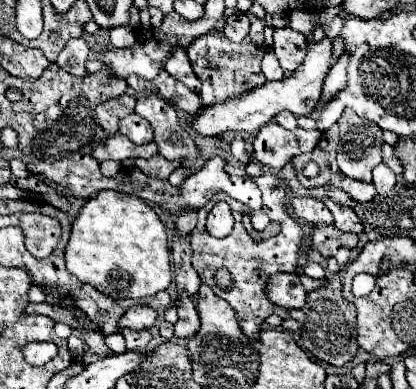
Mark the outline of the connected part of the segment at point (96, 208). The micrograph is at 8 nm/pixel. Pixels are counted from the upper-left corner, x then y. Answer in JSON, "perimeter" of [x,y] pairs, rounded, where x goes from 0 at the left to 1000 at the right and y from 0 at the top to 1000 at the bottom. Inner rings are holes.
{"perimeter":[[[274,488],[240,491],[236,501],[207,517],[207,527],[192,537],[188,558],[173,573],[168,614],[159,630],[159,686],[197,728],[221,733],[226,743],[269,769],[298,769],[298,763],[337,769],[375,758],[380,748],[404,743],[413,717],[399,584],[351,517]]]}

